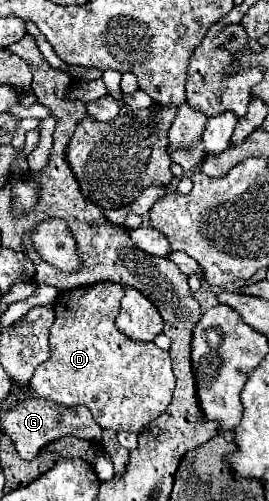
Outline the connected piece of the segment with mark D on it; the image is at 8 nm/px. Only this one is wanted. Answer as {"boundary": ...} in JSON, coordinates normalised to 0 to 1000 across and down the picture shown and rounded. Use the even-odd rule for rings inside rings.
{"boundary":[[[361,563],[279,579],[227,583],[204,603],[204,643],[182,659],[190,715],[138,731],[123,754],[100,766],[93,790],[197,798],[234,810],[323,810],[375,854],[524,862],[524,854],[606,826],[636,802],[651,750],[636,739],[636,715],[621,699],[584,695],[569,683],[509,683],[450,667],[428,651],[428,635],[446,623],[446,603],[465,587],[465,571],[435,563]]]}

